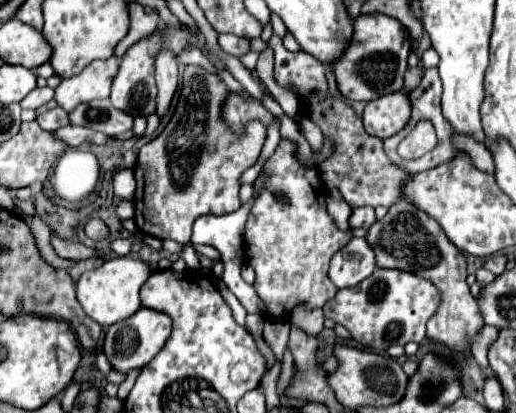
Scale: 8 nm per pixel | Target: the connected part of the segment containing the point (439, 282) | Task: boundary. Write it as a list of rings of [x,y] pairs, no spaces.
[[[395,202],[387,216],[375,222],[365,236],[367,244],[375,252],[377,268],[397,268],[421,278],[427,278],[439,290],[437,312],[427,322],[427,336],[441,340],[455,352],[467,348],[469,338],[483,326],[479,306],[467,288],[467,262],[463,254],[451,244],[451,240],[439,230],[439,224],[427,218],[421,210],[415,210],[409,202]]]

